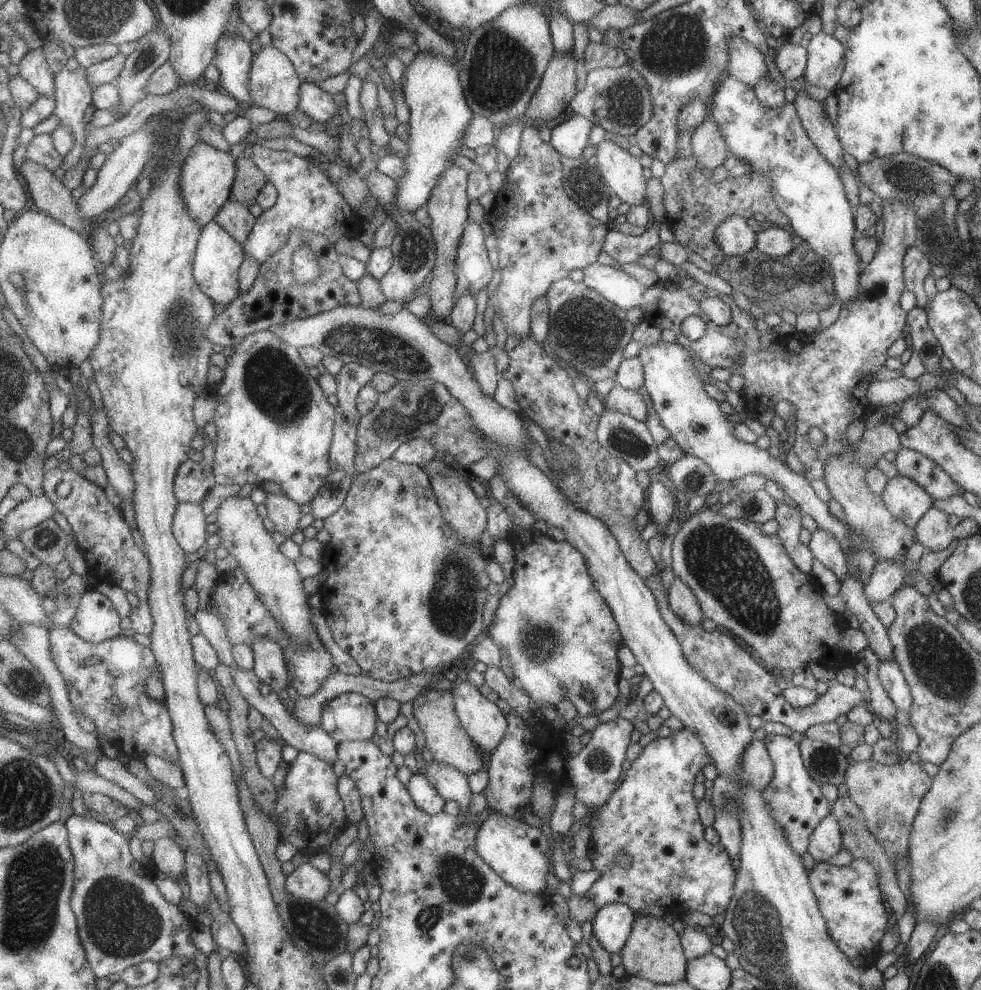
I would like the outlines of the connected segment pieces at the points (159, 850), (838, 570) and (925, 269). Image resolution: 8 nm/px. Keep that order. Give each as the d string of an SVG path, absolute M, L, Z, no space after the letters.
M167 835L154 842L154 852L151 855L154 866L168 877L178 882L180 878L186 881L187 862L186 851L177 844L176 839Z
M817 527L810 534L807 546L815 560L821 562L827 570L831 570L837 579L845 576L847 573L846 558L841 550L841 544L835 536L831 536L829 532Z
M917 244L905 251L902 260L904 290L912 292L916 298L916 306L925 310L928 298L923 291L923 280L931 274L928 256Z

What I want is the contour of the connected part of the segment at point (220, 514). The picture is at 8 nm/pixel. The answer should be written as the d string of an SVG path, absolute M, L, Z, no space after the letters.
M231 496L219 504L216 509L217 527L220 544L238 562L238 566L245 570L251 586L260 599L268 605L274 617L281 622L285 632L297 640L301 646L309 646L311 642L321 641L317 634L317 626L313 622L313 608L309 605L309 595L305 592L303 576L293 559L287 558L279 545L273 540L271 532L263 526L263 518L257 514L257 504L249 498Z

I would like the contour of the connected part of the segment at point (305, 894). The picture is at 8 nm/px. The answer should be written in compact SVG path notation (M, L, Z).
M313 864L299 865L287 878L287 892L306 901L325 901L331 888L327 873L317 870Z

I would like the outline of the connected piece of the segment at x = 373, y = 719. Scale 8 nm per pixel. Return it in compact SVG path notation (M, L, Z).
M343 693L325 704L321 726L340 745L345 741L371 740L380 718L376 704L357 693Z

